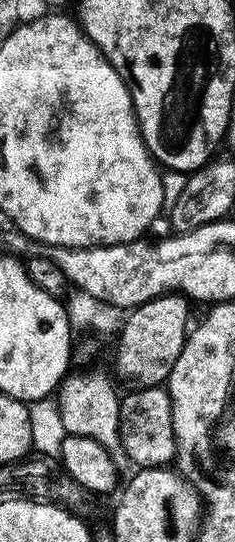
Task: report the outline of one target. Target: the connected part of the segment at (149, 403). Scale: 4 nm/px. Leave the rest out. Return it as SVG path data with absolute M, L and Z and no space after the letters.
M157 386L134 388L131 394L123 393L118 403L118 440L123 450L138 468L165 467L176 458L174 429L172 428L172 404L170 391Z

